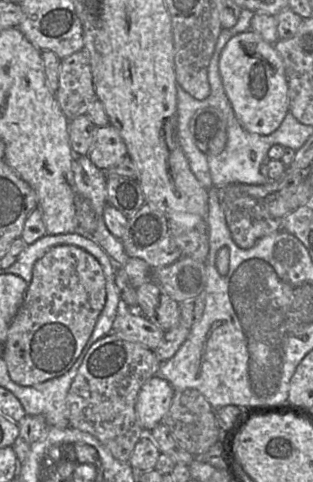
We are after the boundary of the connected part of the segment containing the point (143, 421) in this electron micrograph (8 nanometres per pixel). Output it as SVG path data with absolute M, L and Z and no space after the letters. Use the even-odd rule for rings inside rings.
M159 375L148 379L140 388L135 411L141 427L150 432L168 412L175 389Z

